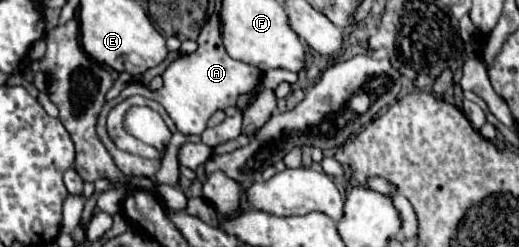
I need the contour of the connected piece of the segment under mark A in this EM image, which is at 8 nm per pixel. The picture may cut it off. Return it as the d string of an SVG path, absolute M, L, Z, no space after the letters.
M213 16L201 30L199 34L199 48L193 52L193 54L185 54L181 58L177 58L163 74L163 88L161 90L155 90L151 92L149 88L145 88L141 82L131 82L125 86L125 90L111 102L107 102L103 106L103 112L99 116L99 124L97 124L97 134L103 142L103 146L107 148L107 152L113 156L115 164L119 166L119 170L127 176L147 176L149 178L149 162L155 164L155 160L147 160L147 158L141 158L141 156L135 156L135 154L127 154L127 152L121 152L115 144L111 144L109 136L107 136L107 130L105 130L105 118L107 118L107 112L119 104L121 100L133 96L133 94L141 94L145 98L151 98L151 100L157 100L165 110L167 114L171 116L171 120L177 124L177 132L181 134L201 134L205 128L207 128L207 120L209 116L215 112L215 110L225 110L229 106L237 106L237 98L243 96L243 94L251 94L255 92L255 86L261 82L261 70L255 68L255 66L249 66L245 62L239 62L239 60L233 60L227 52L225 52L225 46L221 42L221 22L219 22L219 16Z

